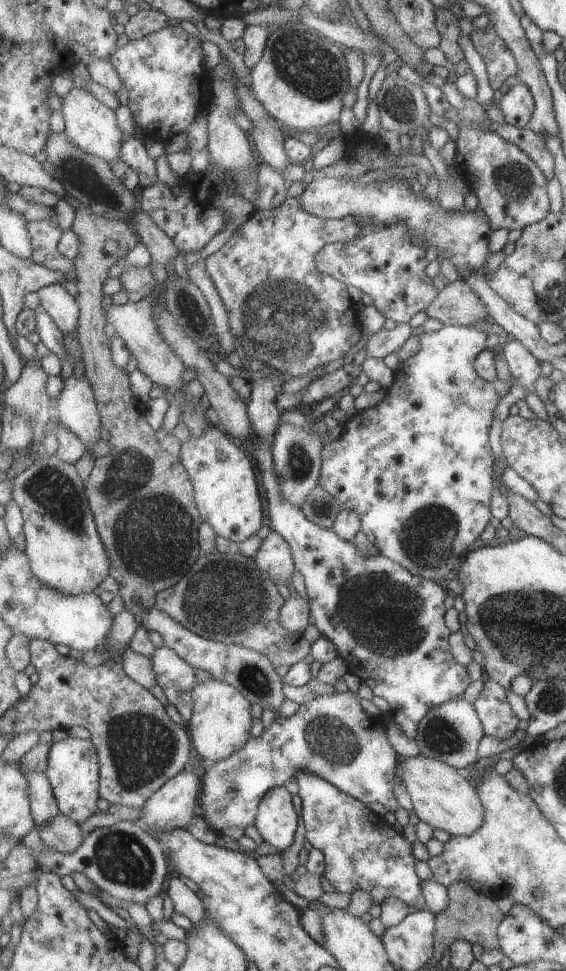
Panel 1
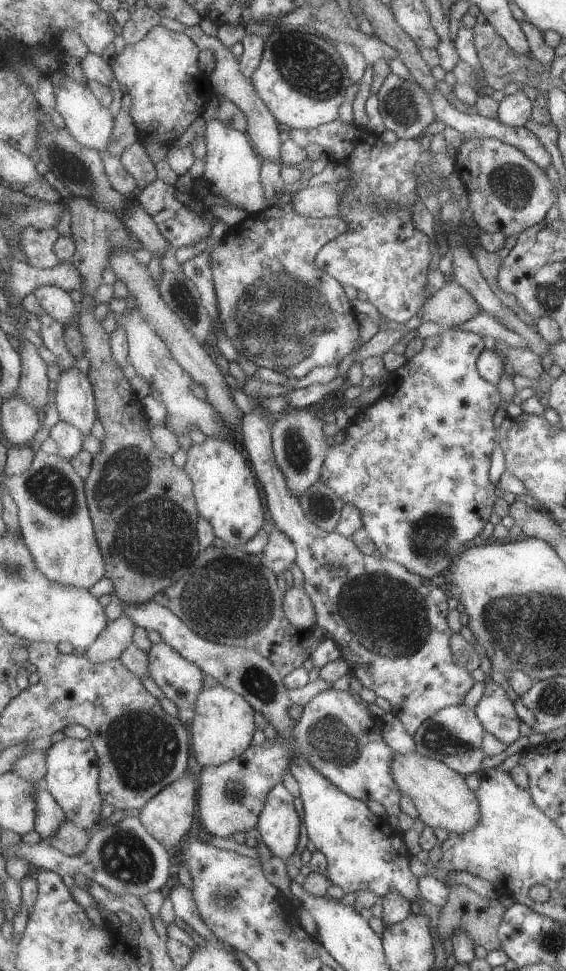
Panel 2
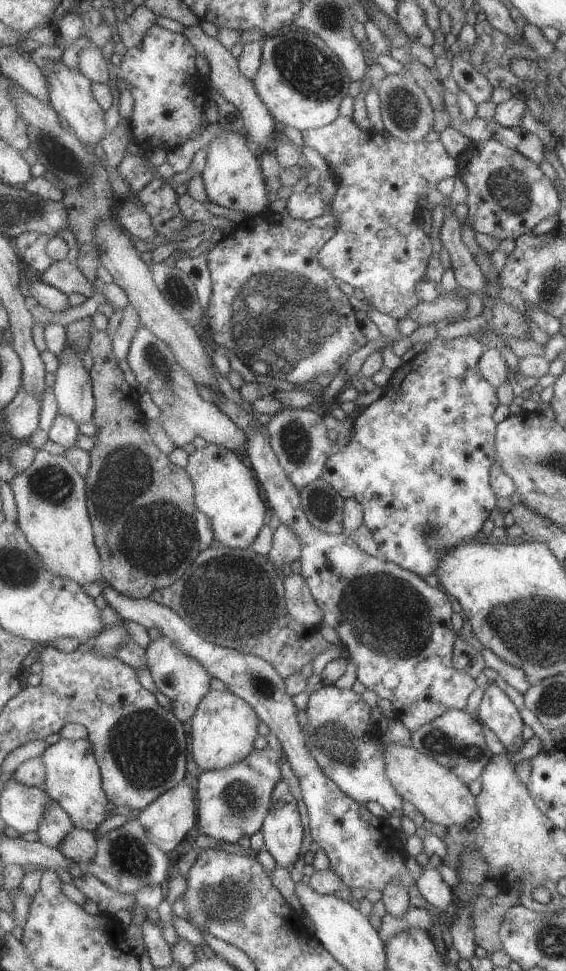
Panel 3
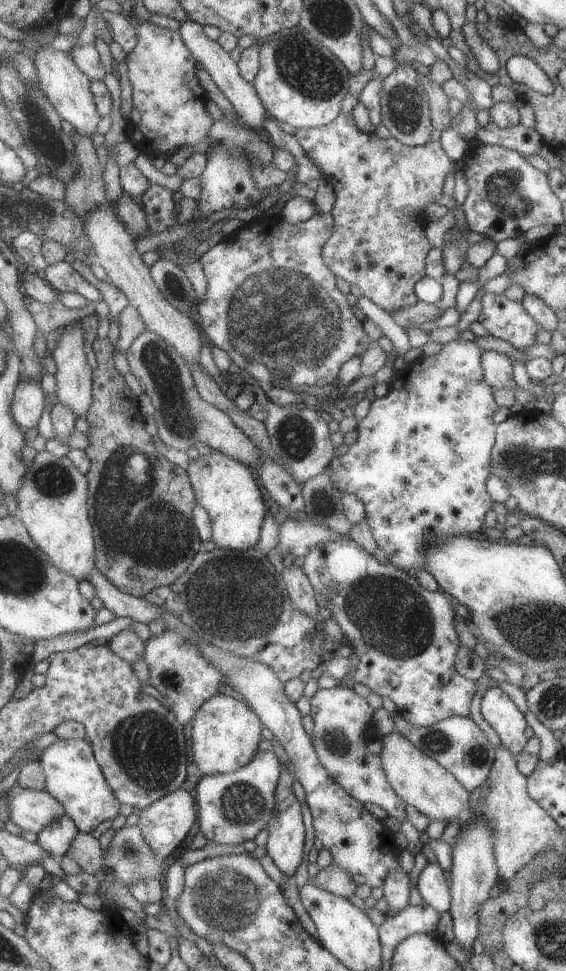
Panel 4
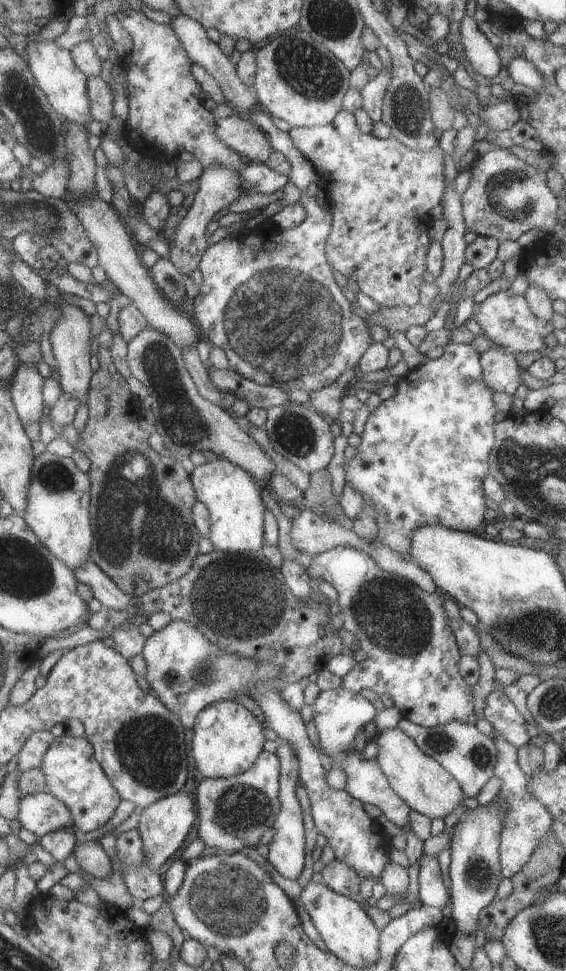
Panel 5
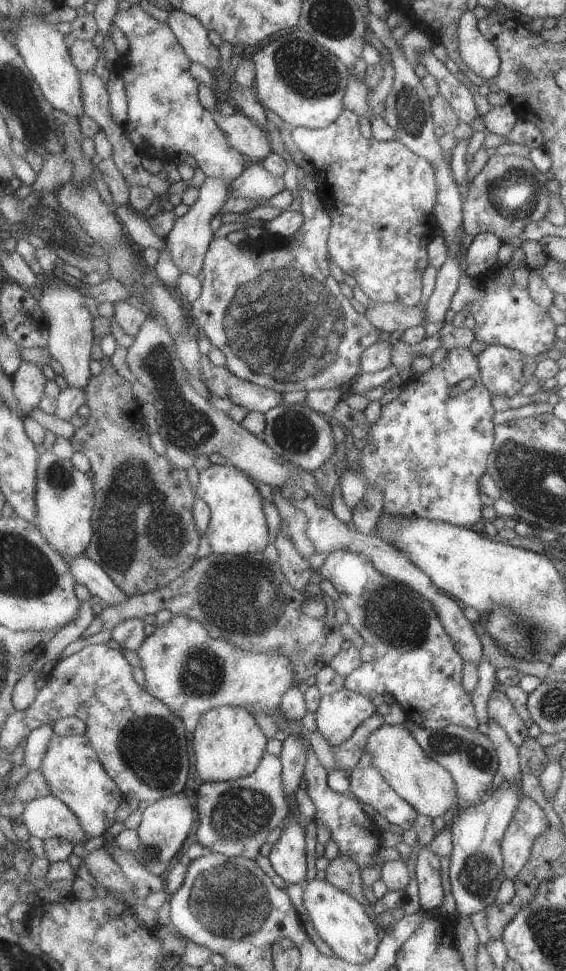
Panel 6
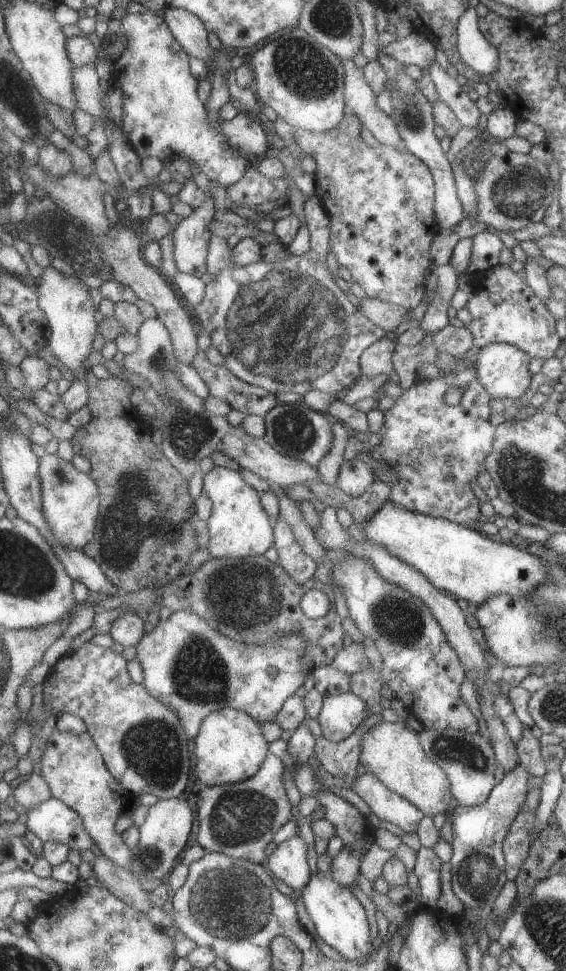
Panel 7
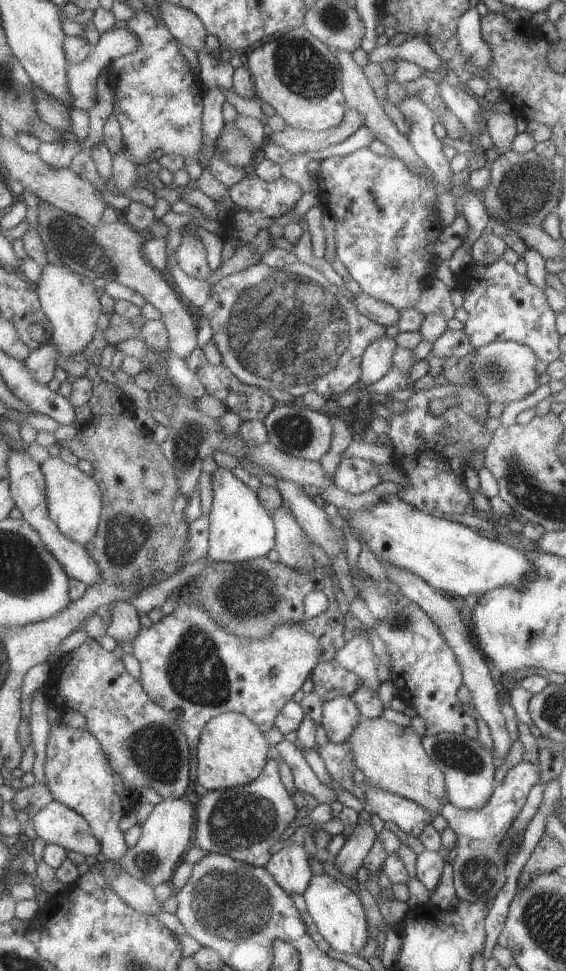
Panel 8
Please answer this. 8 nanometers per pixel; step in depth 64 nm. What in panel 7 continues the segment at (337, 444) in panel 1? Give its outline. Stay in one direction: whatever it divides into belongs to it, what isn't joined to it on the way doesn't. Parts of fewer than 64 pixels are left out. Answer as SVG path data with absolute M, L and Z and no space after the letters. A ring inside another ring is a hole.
M455 358L455 364L449 374L441 374L436 379L419 381L405 390L395 405L384 412L385 423L373 442L372 460L384 463L398 474L398 481L391 488L391 502L429 516L443 517L456 523L470 524L483 520L479 510L479 498L469 486L471 480L486 468L489 453L494 447L496 427L494 412L491 412L491 398L485 385L479 380L475 363ZM461 388L460 403L449 406L445 402L445 390Z

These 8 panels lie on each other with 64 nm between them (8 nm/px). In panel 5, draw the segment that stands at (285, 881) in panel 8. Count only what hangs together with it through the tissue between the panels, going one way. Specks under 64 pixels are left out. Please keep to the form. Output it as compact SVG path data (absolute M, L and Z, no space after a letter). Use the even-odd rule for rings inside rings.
M279 740L278 752L282 762L280 799L282 800L282 811L274 824L277 832L273 842L269 844L268 861L283 876L298 881L308 865L306 856L306 824L304 823L303 808L297 798L297 788L302 785L300 779L301 767L297 751L292 747L291 742Z

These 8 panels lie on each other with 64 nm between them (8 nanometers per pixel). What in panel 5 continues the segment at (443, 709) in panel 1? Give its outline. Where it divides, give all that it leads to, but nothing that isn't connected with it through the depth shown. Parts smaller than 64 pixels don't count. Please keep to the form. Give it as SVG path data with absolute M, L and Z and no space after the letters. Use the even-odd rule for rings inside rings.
M403 717L399 722L399 728L410 734L423 752L445 765L445 768L448 768L449 772L457 777L467 798L477 796L485 788L485 784L493 776L496 776L496 766L499 759L496 742L494 738L483 734L475 725L453 721L441 726L424 727Z

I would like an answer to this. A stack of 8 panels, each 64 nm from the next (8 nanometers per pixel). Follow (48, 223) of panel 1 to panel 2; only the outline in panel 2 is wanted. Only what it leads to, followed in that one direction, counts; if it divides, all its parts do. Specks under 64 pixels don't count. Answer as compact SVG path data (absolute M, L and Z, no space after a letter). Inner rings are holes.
M29 226L23 233L23 248L20 255L37 268L57 268L63 262L55 250L55 244L59 239L57 228L37 229Z

